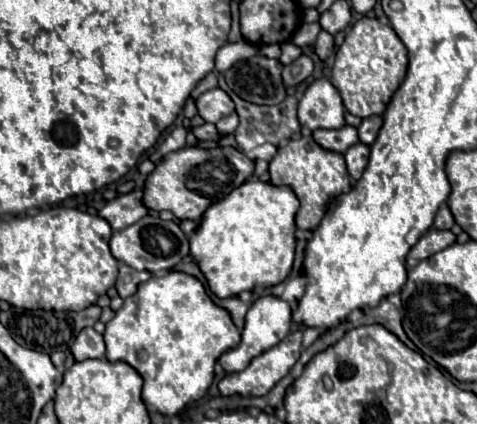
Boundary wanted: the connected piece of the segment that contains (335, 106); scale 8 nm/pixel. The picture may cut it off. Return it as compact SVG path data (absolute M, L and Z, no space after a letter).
M318 78L306 88L298 102L298 120L310 130L344 126L344 104L328 78Z

